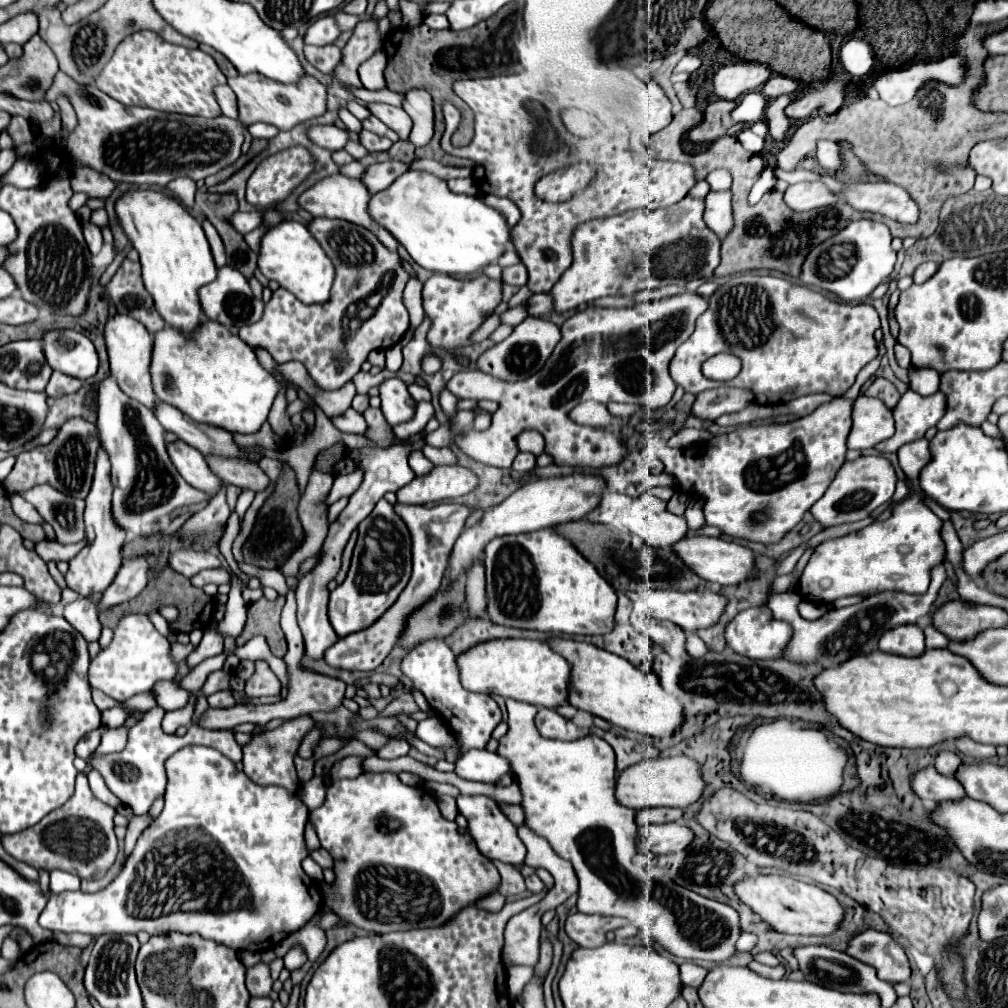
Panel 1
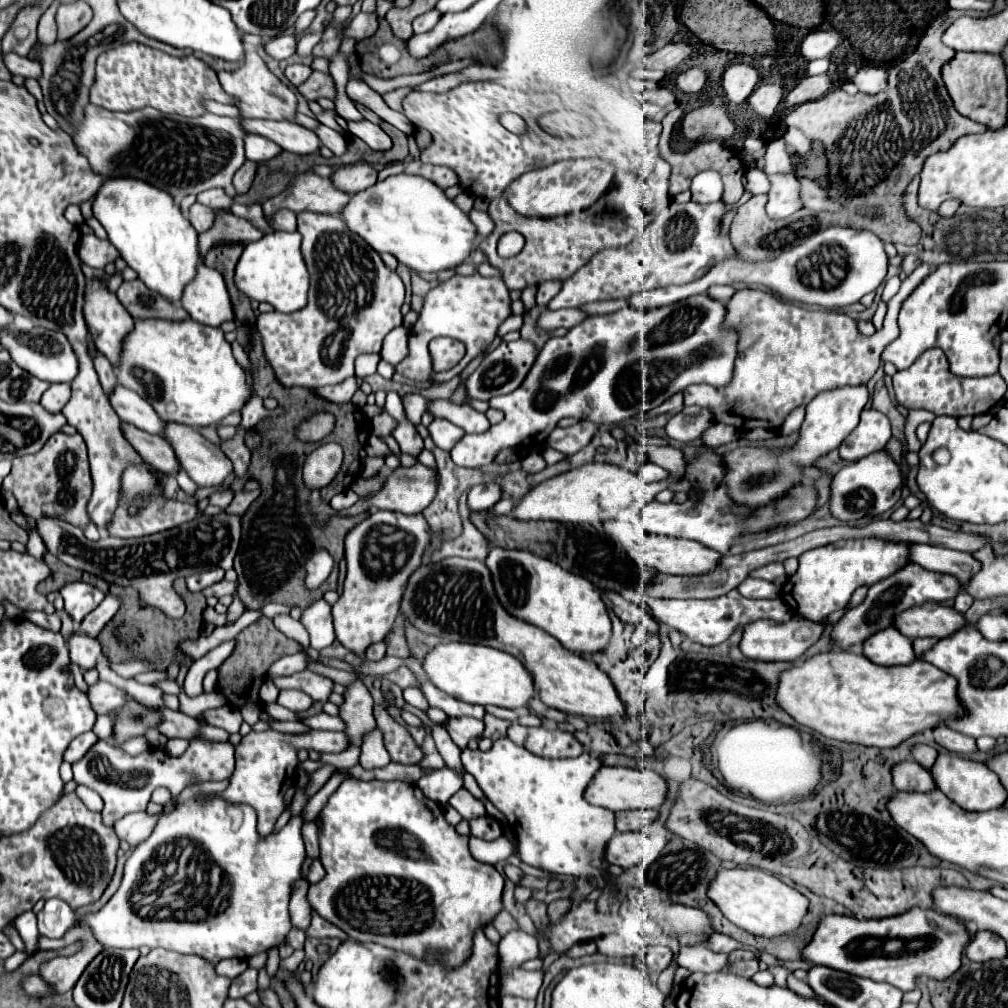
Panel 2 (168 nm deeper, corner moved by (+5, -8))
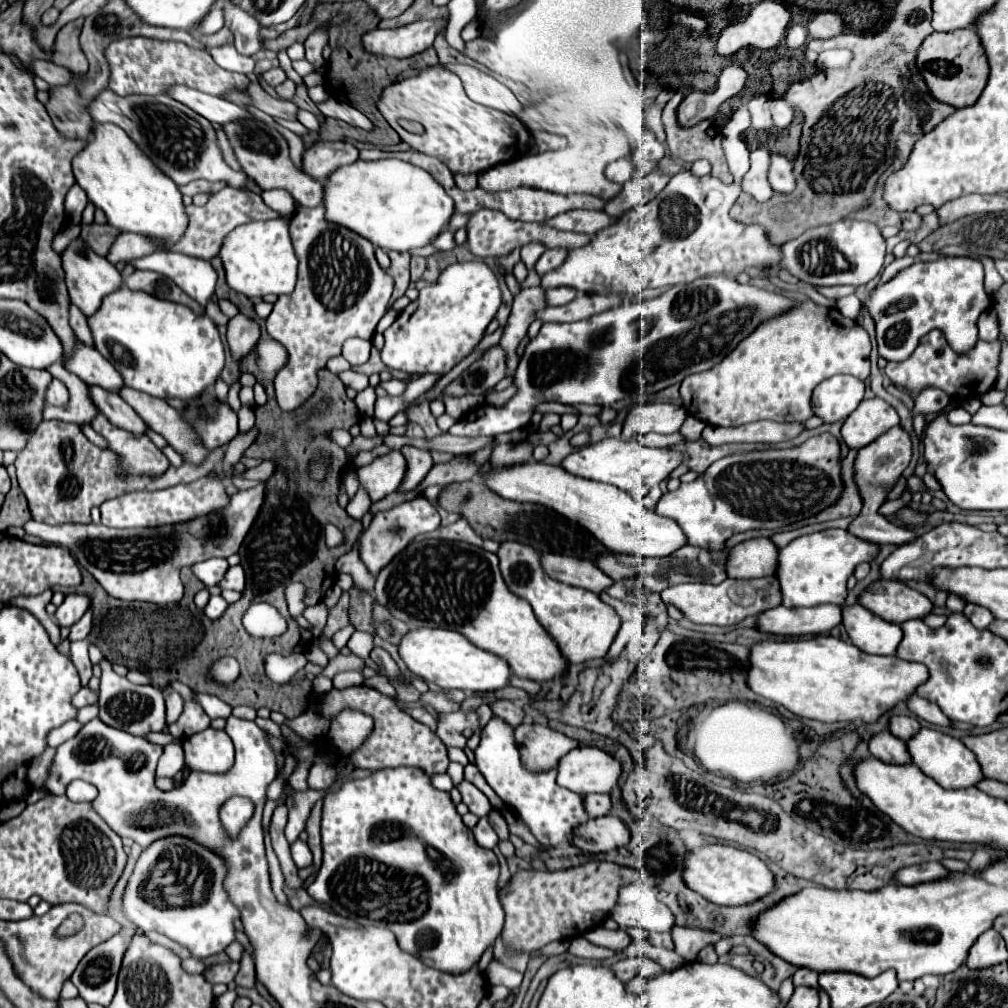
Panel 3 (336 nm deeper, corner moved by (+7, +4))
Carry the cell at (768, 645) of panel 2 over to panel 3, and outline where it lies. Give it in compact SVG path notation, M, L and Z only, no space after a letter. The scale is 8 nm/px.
M819 604L813 608L785 608L777 606L771 608L769 612L759 614L757 628L769 634L779 634L779 636L811 636L811 634L829 634L831 628L841 624L841 612L833 604Z

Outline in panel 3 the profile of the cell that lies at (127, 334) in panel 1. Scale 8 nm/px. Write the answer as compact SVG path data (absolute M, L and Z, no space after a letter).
M81 236L71 240L69 246L61 252L61 264L63 264L63 270L65 270L65 284L67 284L67 290L69 290L69 298L77 308L81 308L81 312L85 316L91 316L99 308L103 296L107 296L109 292L115 292L123 282L119 270L107 258L95 254L81 240Z

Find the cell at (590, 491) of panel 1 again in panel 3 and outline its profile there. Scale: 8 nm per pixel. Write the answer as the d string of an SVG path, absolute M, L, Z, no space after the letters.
M603 438L601 442L583 446L581 450L569 454L563 460L563 468L581 478L593 478L597 482L613 484L625 492L629 492L635 500L643 500L647 492L665 480L679 464L683 464L687 456L683 452L671 448L647 448L637 440L619 440L619 438Z

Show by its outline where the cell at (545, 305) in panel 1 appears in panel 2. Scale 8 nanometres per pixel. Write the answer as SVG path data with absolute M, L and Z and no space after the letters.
M547 282L547 284L541 284L539 290L537 290L537 306L539 308L545 308L549 304L549 300L553 296L557 296L557 292L561 290L561 282Z

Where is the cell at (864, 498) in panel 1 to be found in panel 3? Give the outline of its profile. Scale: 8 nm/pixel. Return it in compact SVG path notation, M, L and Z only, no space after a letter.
M893 426L889 432L885 432L883 436L879 436L877 440L873 440L871 444L859 450L857 460L855 460L855 480L865 500L865 518L877 516L881 504L885 502L885 496L893 490L899 476L907 468L911 454L913 454L911 434L905 432L903 426Z

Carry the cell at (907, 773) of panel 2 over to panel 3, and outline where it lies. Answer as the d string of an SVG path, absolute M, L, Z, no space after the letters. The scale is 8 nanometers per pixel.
M889 730L885 732L877 732L875 736L871 736L869 740L869 752L887 762L887 764L905 764L911 762L911 756L907 752L907 746L903 740L897 740Z

